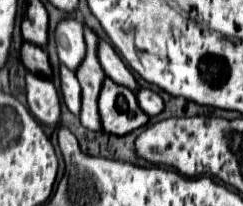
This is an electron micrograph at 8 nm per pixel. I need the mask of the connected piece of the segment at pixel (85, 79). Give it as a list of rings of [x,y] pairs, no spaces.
[[[83,26],[85,34],[85,44],[87,44],[87,54],[79,68],[75,70],[75,76],[81,84],[81,124],[89,130],[101,130],[99,122],[99,112],[97,112],[97,96],[99,96],[99,86],[105,78],[105,72],[97,60],[97,34],[89,28]]]

